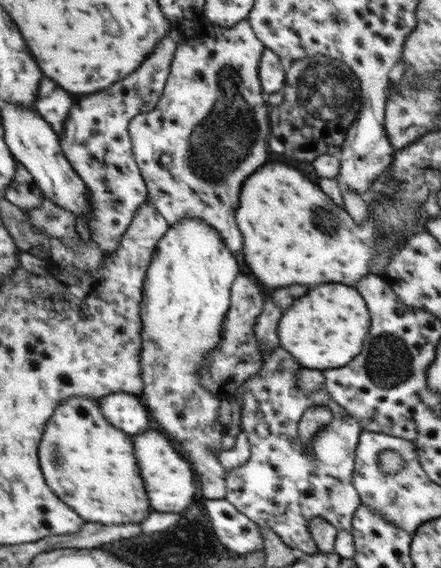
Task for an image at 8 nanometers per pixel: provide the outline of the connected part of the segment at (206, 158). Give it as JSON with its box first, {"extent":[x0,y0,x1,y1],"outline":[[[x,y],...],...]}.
{"extent":[131,20,271,257],"outline":[[[248,20],[241,21],[239,24],[231,28],[223,28],[217,25],[203,27],[203,23],[192,28],[183,28],[178,32],[176,38],[176,52],[172,59],[171,76],[164,86],[164,92],[161,93],[159,104],[155,105],[153,110],[138,114],[131,120],[131,139],[132,151],[135,155],[136,162],[139,164],[140,173],[144,177],[144,181],[148,183],[149,203],[151,203],[164,217],[170,225],[177,225],[183,220],[199,219],[209,223],[224,239],[224,243],[228,249],[238,257],[242,254],[243,238],[236,223],[235,211],[239,206],[239,194],[245,178],[253,174],[259,166],[263,166],[267,162],[267,138],[270,138],[269,125],[271,120],[267,120],[267,102],[265,96],[261,92],[260,82],[260,62],[263,60],[264,50],[266,47],[260,41],[257,34],[252,29],[252,25]]]}

